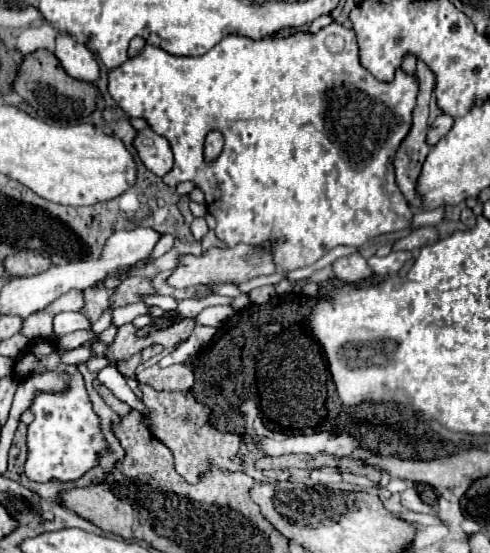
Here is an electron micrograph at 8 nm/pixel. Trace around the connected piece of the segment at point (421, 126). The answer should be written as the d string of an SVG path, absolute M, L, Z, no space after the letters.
M417 63L417 79L419 79L419 95L417 105L413 109L413 125L403 143L397 149L393 167L395 167L395 183L405 195L409 203L415 203L415 179L419 177L419 167L431 149L425 143L427 133L427 117L429 117L429 99L433 91L433 75L425 63Z

